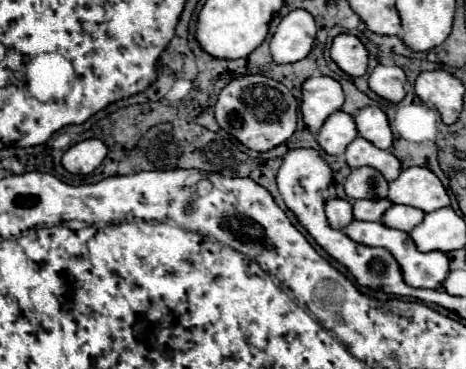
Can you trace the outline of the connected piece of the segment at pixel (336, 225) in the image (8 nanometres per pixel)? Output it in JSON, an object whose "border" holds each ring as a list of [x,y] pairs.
{"border":[[[332,199],[326,203],[326,219],[332,229],[344,229],[352,221],[352,205],[346,199]]]}

